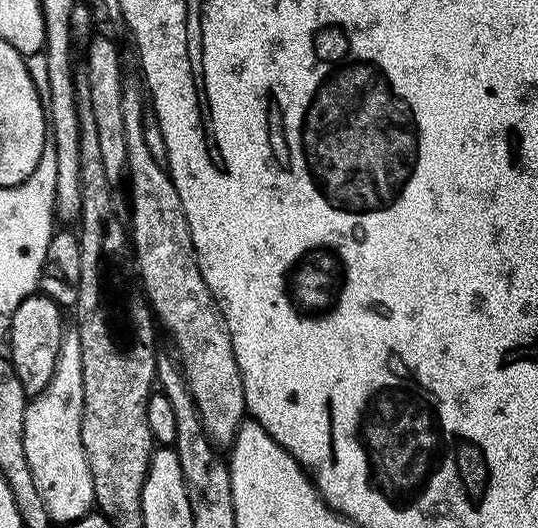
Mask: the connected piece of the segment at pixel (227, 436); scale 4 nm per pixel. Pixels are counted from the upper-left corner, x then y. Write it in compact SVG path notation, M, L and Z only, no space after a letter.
M128 88L124 92L124 128L128 136L128 182L130 178L131 214L130 218L128 214L128 226L132 231L132 254L136 259L136 266L138 262L138 274L142 277L140 290L150 304L157 325L161 329L163 326L174 337L174 346L178 349L176 358L194 397L194 403L202 418L206 434L215 446L226 448L233 443L238 429L242 427L248 414L242 387L242 373L238 370L232 340L228 336L226 325L222 323L218 305L214 302L214 297L210 295L208 284L204 284L204 276L200 276L188 220L184 216L184 204L180 204L180 196L172 184L169 173L164 169L163 163L157 162L152 152L148 152L148 143L144 140L142 131L144 94L141 89L139 90Z

